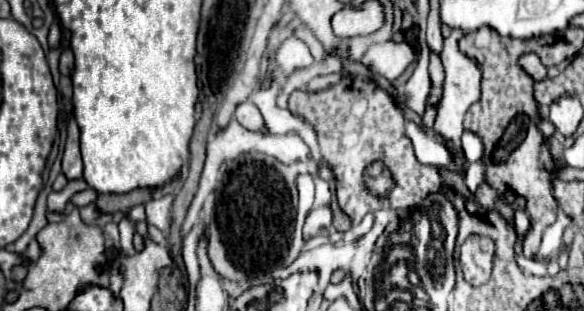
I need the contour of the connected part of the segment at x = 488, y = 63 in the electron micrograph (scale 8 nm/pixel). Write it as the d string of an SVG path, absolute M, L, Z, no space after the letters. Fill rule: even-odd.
M487 26L459 40L459 48L477 60L483 72L481 100L467 110L463 126L483 140L487 184L491 184L515 210L521 208L529 214L531 230L523 240L523 254L533 258L541 242L541 230L555 222L557 202L553 198L551 176L555 176L557 164L553 164L547 140L537 128L537 108L529 108L529 74L519 64L519 58L529 52L527 44L527 40L503 38Z

